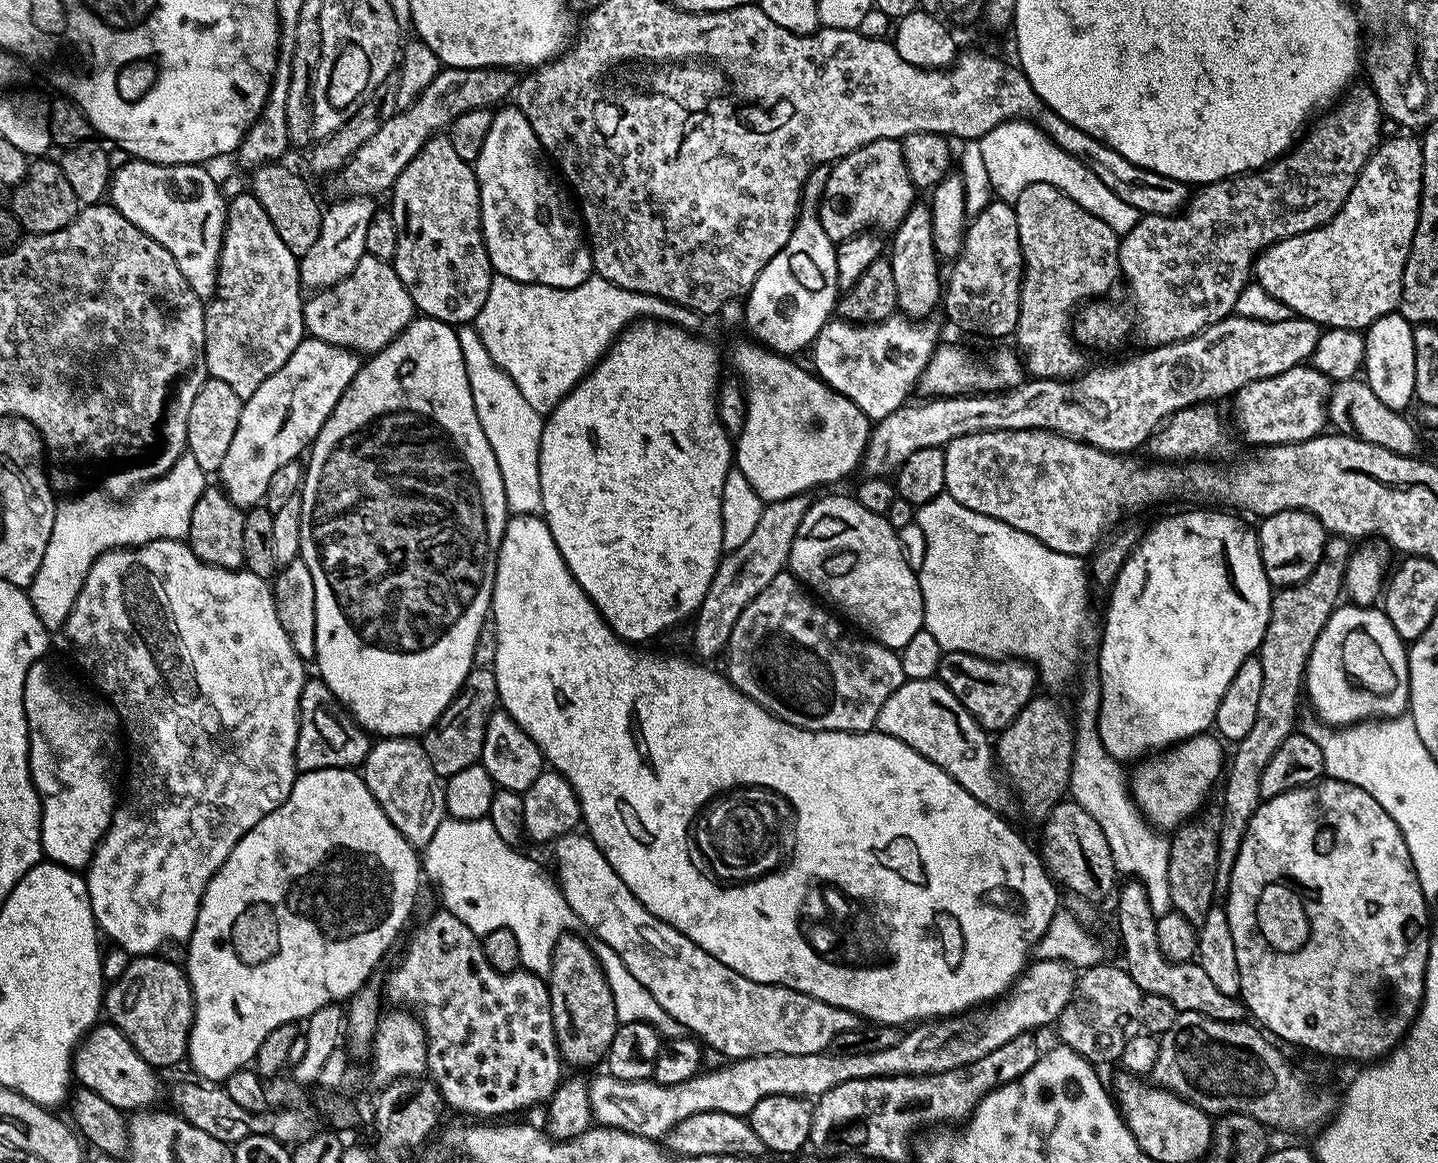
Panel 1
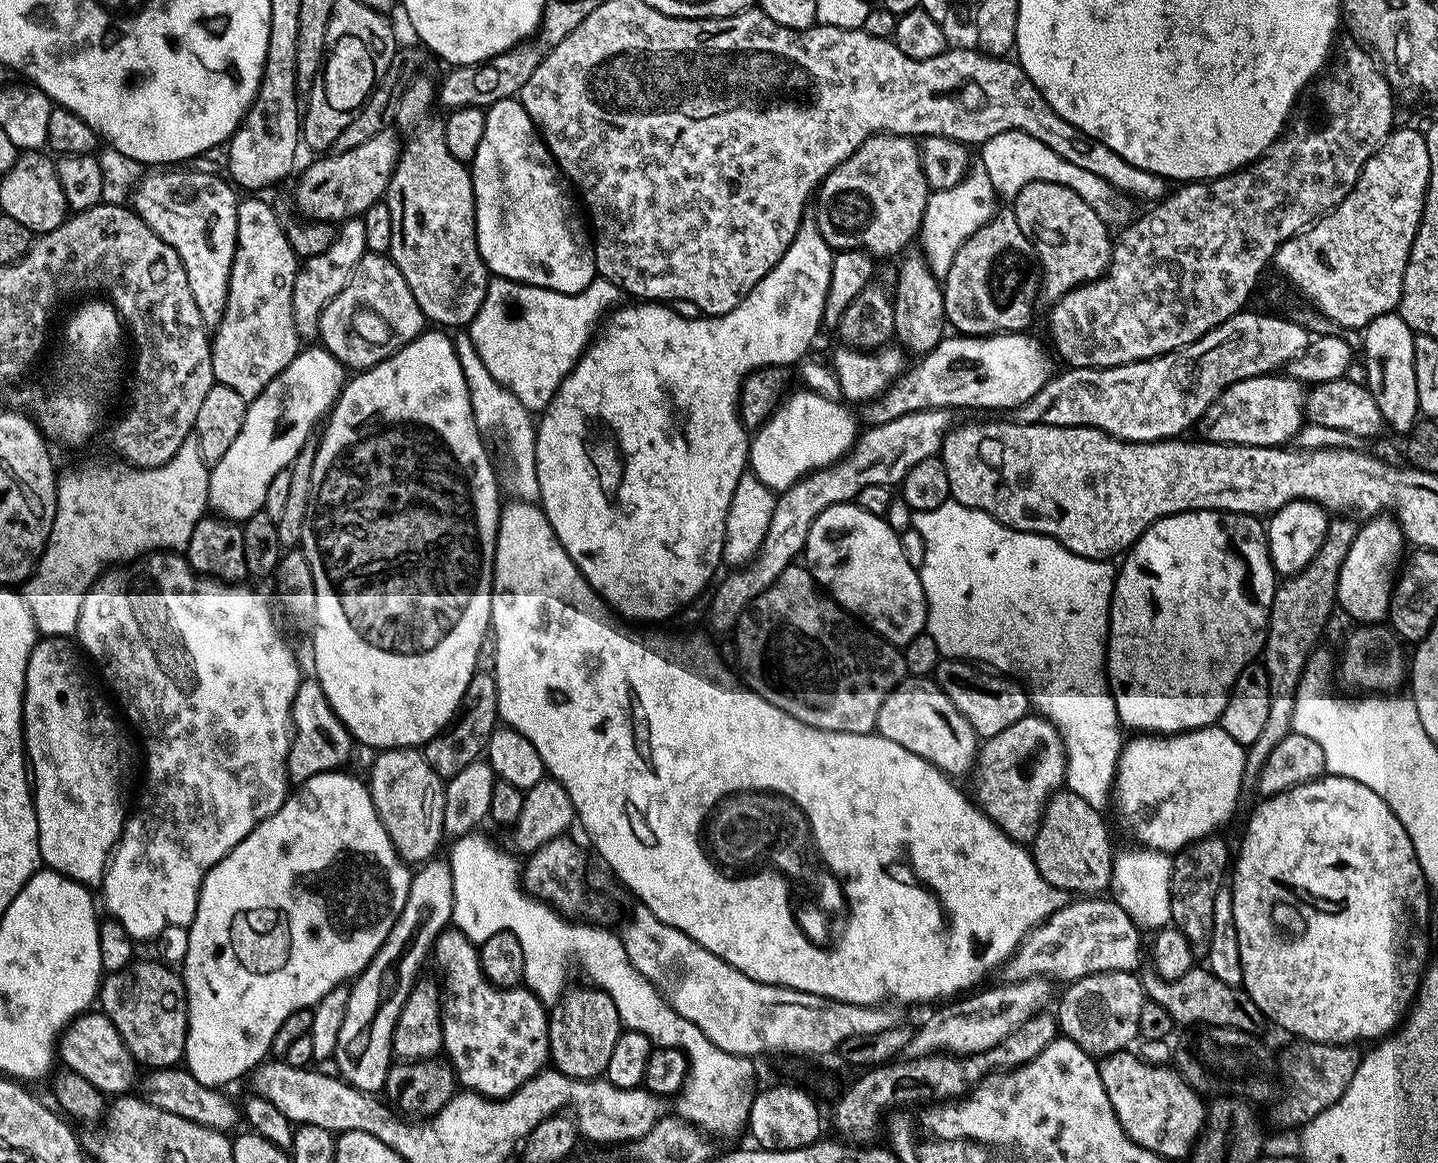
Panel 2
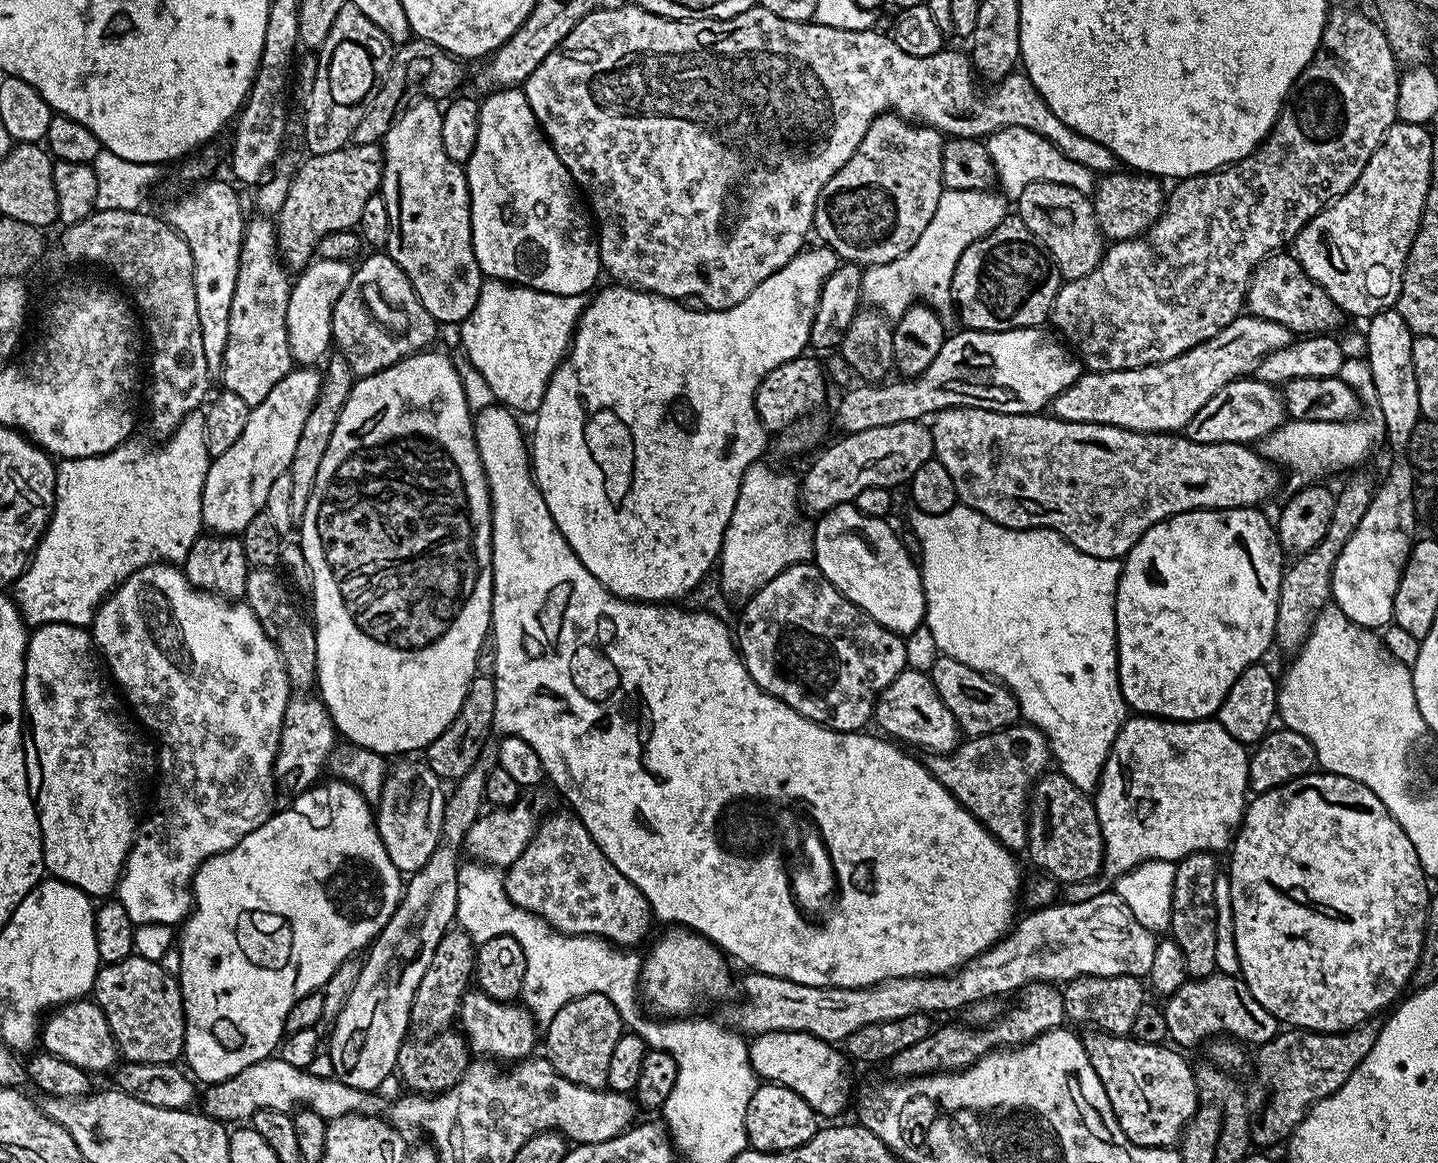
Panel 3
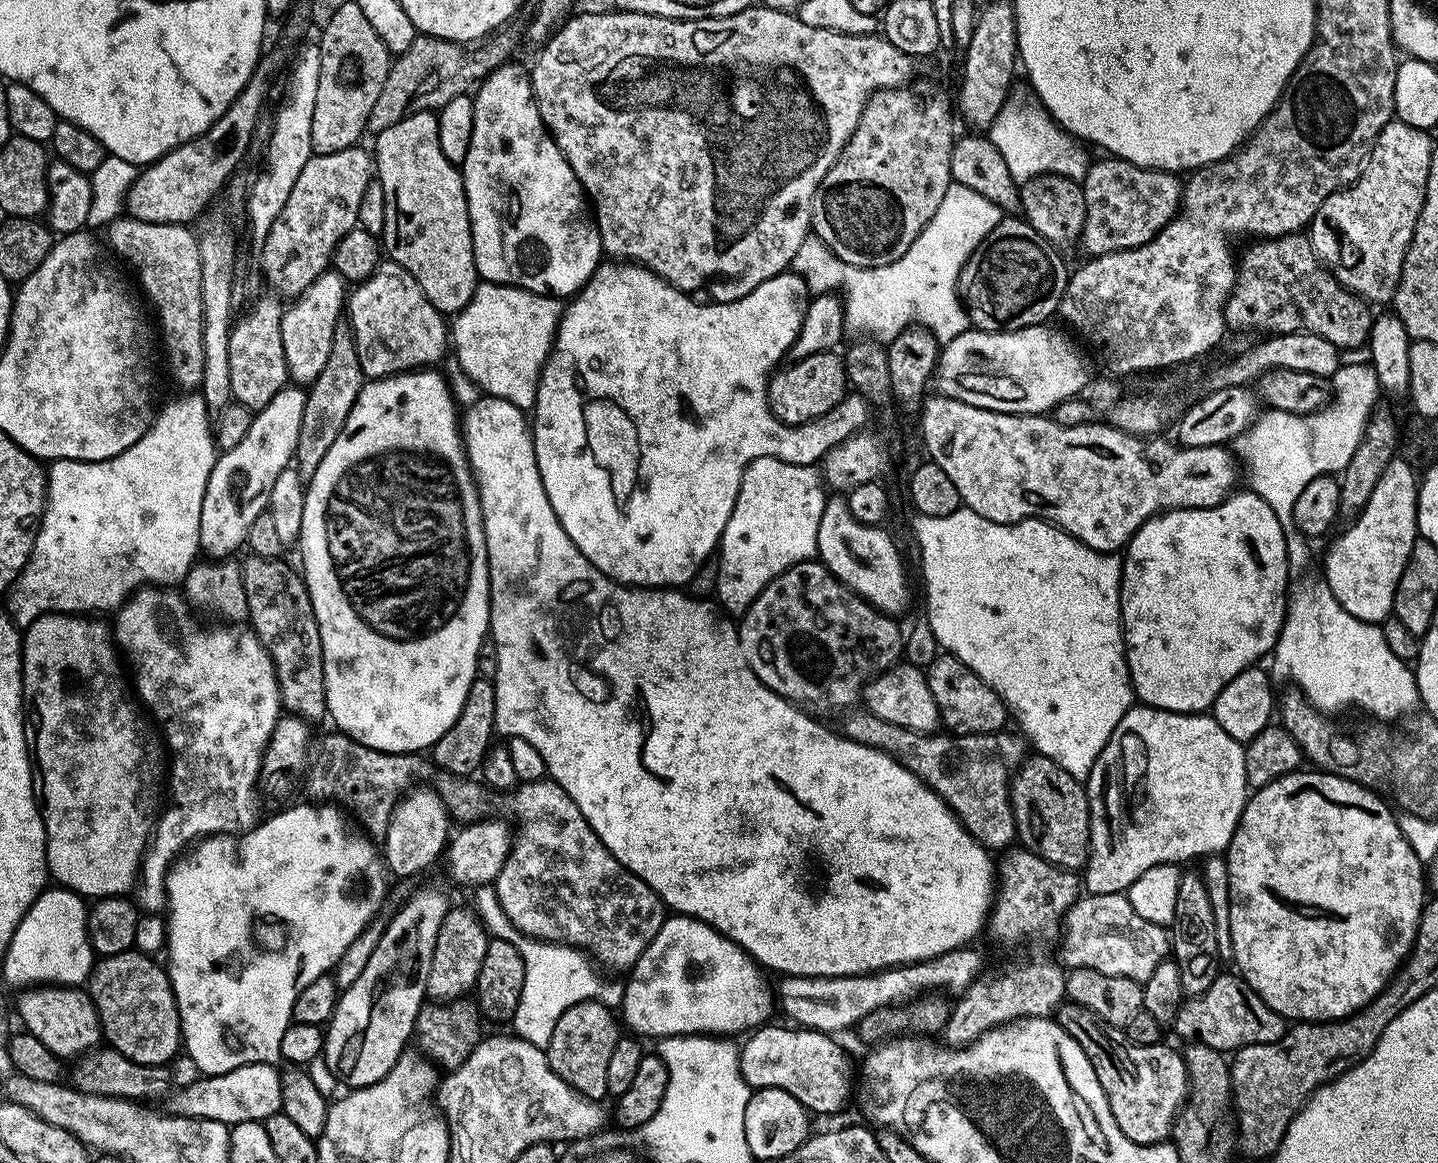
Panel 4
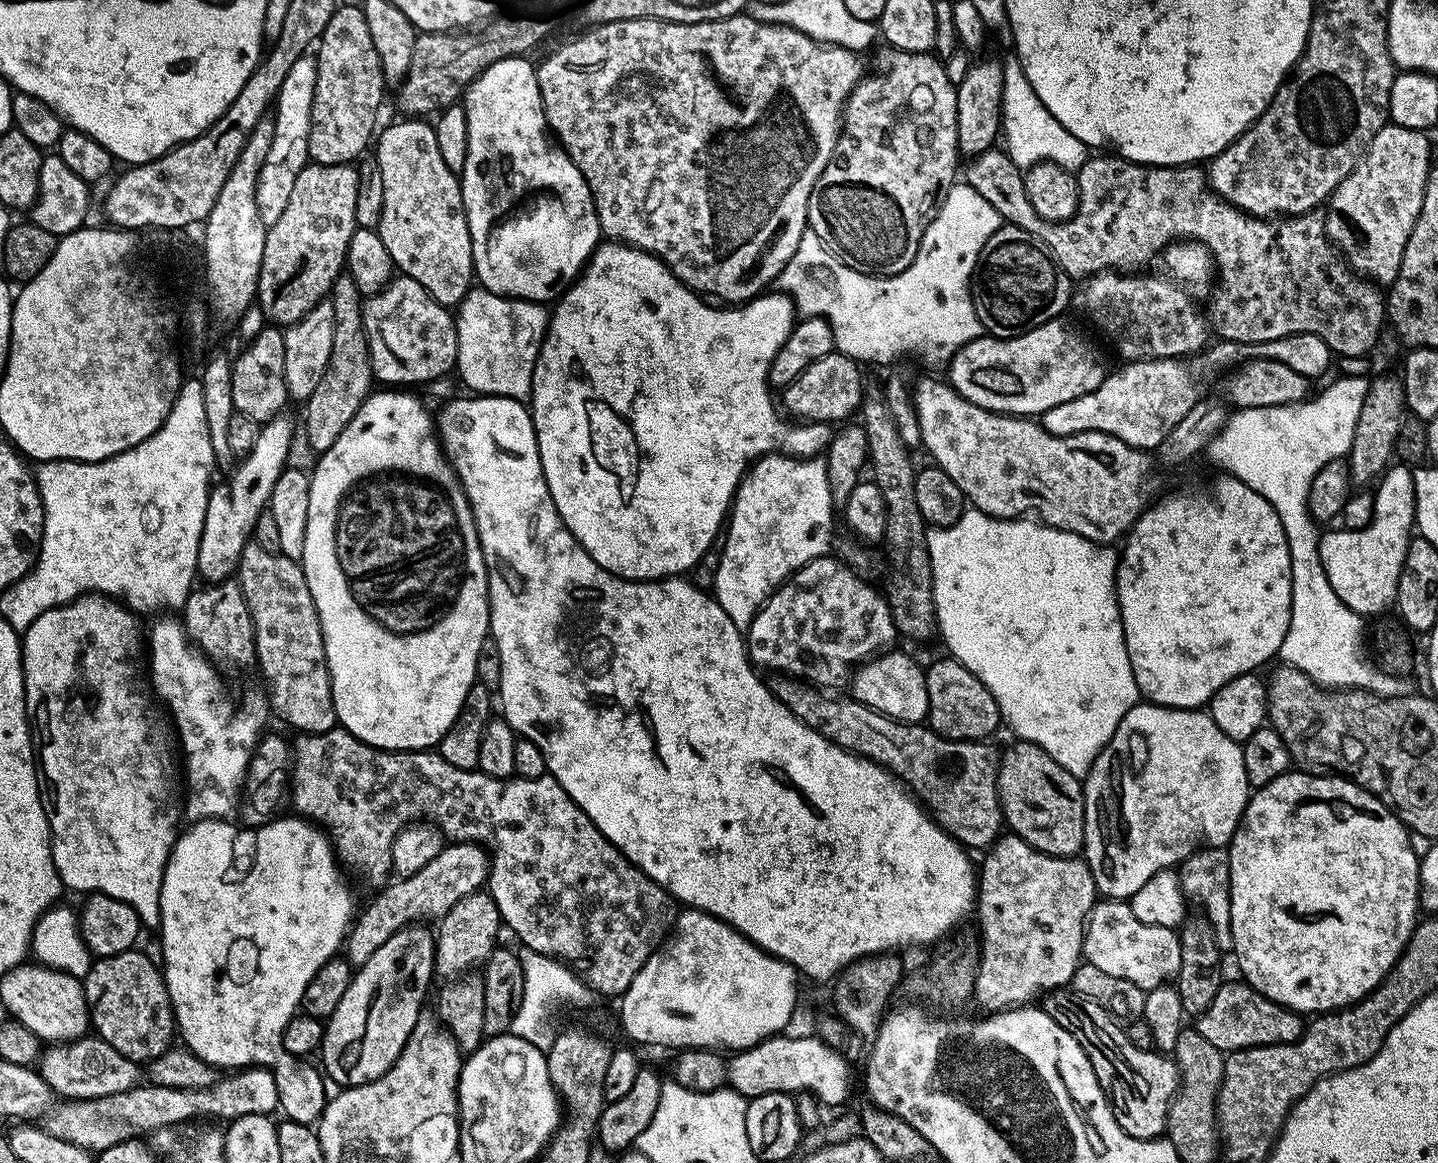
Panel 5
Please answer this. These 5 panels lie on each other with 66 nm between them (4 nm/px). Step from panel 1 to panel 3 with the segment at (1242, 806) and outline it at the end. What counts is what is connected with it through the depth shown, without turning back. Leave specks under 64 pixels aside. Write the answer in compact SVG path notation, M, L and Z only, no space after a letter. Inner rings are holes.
M1357 471L1355 474L1352 474L1357 474L1357 476L1350 477L1349 480L1345 482L1344 489L1342 489L1341 492L1337 491L1335 493L1336 501L1334 502L1334 518L1330 518L1330 527L1326 529L1326 534L1324 537L1322 537L1322 542L1318 542L1318 546L1314 546L1314 550L1299 553L1299 555L1297 555L1295 559L1293 559L1296 561L1294 561L1293 564L1291 561L1291 563L1289 563L1287 567L1284 568L1284 576L1280 580L1280 593L1278 594L1278 598L1276 599L1276 601L1278 602L1278 614L1276 615L1276 638L1274 644L1277 649L1280 647L1282 651L1288 652L1287 654L1295 654L1300 651L1300 647L1303 646L1303 644L1306 642L1306 638L1308 637L1308 635L1312 633L1312 624L1316 621L1316 616L1329 603L1330 589L1332 587L1332 575L1334 574L1335 562L1338 561L1338 556L1342 552L1342 548L1346 546L1346 542L1350 540L1351 535L1354 534L1356 529L1358 529L1359 522L1361 522L1362 518L1365 517L1367 507L1370 506L1374 491L1374 481L1372 482L1371 478L1368 477L1366 473L1359 472L1360 471Z

